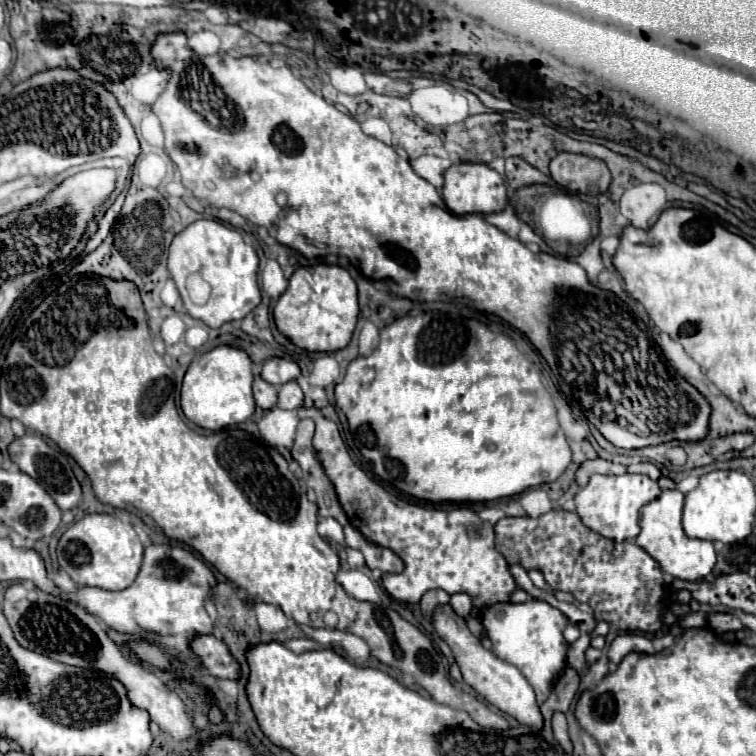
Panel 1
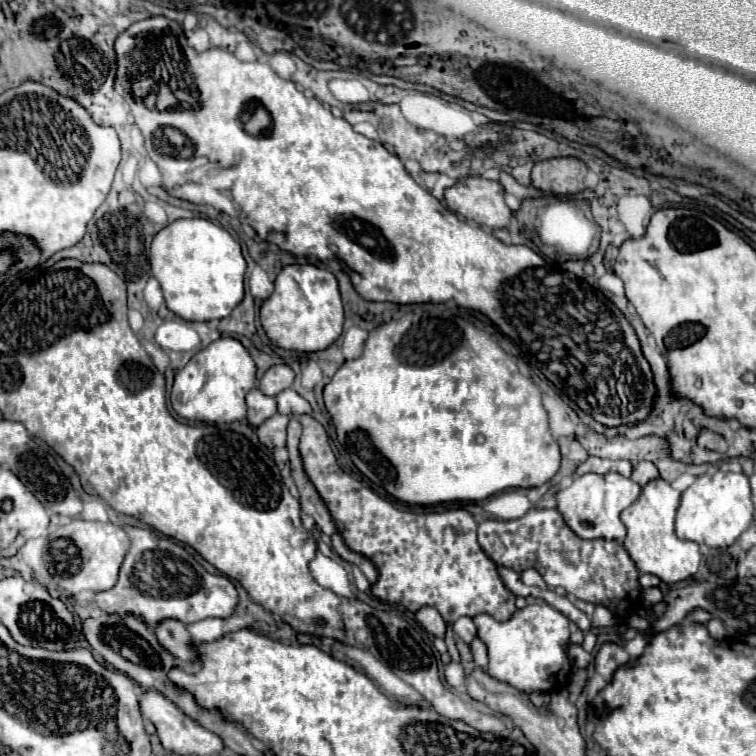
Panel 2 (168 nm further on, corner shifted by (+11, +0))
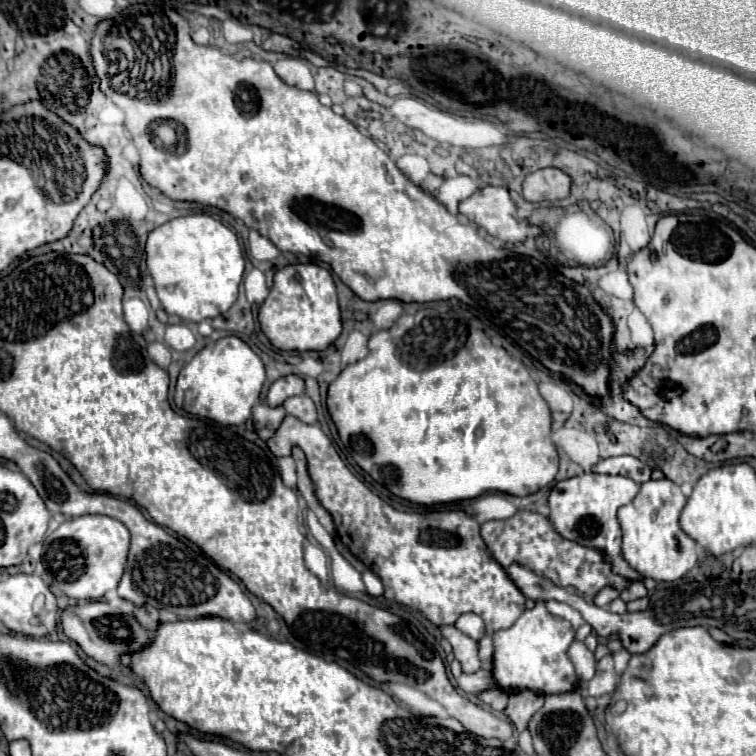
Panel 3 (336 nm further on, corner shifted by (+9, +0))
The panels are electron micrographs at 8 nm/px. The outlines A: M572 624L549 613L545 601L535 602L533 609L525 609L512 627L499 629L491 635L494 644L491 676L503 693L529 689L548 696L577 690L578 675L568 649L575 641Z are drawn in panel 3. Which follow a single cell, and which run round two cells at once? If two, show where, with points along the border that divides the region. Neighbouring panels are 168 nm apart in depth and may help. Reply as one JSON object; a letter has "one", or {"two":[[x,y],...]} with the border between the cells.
{"A":"one"}

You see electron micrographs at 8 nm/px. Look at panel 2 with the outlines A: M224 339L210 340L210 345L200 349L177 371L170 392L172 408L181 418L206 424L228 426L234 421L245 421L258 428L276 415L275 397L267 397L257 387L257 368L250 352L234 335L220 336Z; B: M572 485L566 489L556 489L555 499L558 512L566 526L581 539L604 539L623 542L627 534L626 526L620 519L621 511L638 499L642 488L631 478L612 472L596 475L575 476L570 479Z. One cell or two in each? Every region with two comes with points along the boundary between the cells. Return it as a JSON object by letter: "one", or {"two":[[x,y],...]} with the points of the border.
{"A":{"two":[[256,386],[244,398],[246,405],[245,421]]},"B":"one"}

